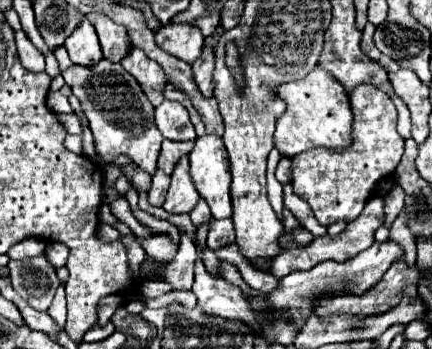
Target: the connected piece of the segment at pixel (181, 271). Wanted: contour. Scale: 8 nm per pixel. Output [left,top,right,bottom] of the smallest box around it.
[163,229,195,291]

